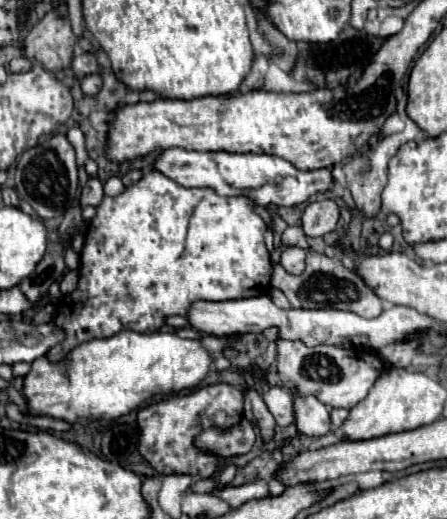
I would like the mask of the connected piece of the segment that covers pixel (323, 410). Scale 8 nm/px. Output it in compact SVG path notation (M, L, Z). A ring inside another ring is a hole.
M292 394L292 400L294 400L294 424L300 434L324 436L330 432L328 408L316 396Z

